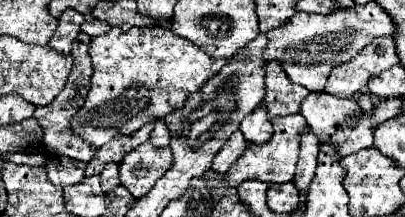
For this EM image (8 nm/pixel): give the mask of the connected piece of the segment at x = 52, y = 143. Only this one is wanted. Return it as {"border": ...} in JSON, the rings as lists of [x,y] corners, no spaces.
{"border":[[[80,32],[78,38],[74,40],[74,46],[72,46],[72,58],[74,58],[74,66],[70,70],[70,76],[68,76],[68,82],[64,86],[64,90],[56,96],[56,100],[48,106],[38,106],[36,112],[34,112],[34,118],[38,120],[38,124],[44,128],[44,144],[50,152],[54,154],[64,154],[64,156],[70,156],[74,160],[82,160],[82,162],[90,162],[90,158],[94,156],[96,148],[92,148],[90,144],[82,142],[72,130],[70,130],[70,116],[82,106],[84,98],[86,98],[86,92],[90,88],[90,54],[88,54],[88,44],[90,44],[90,36]]]}

